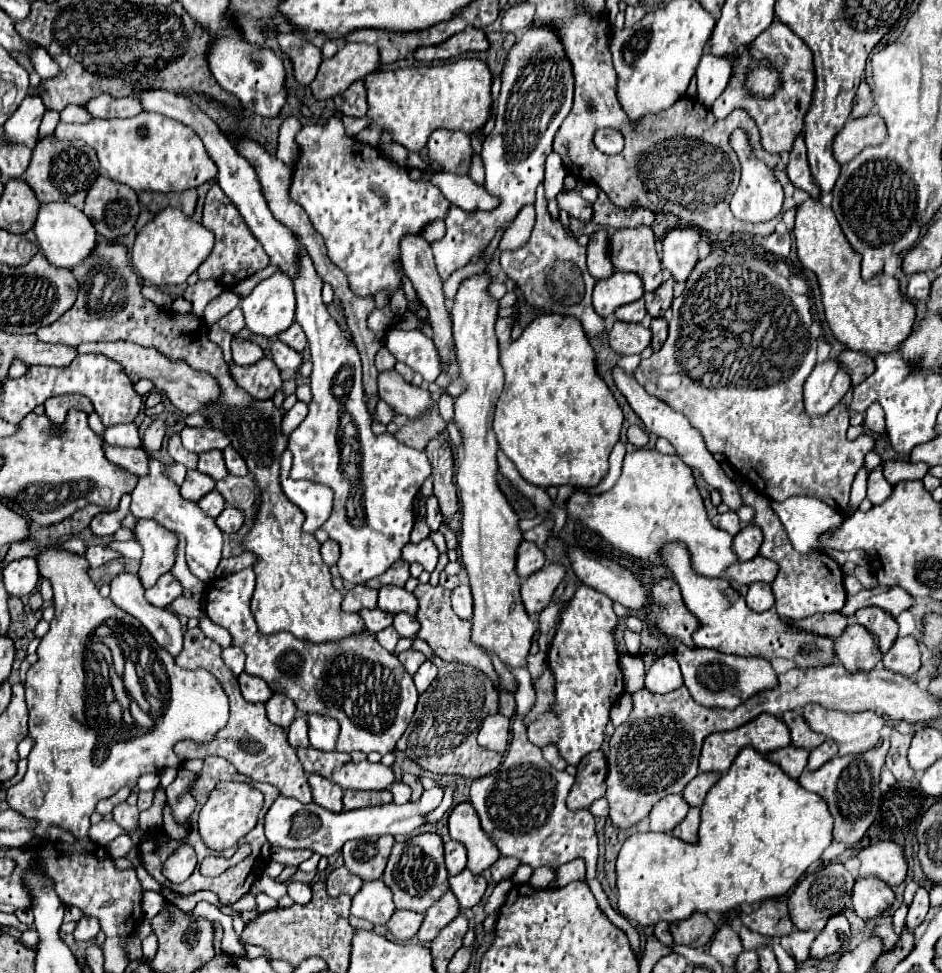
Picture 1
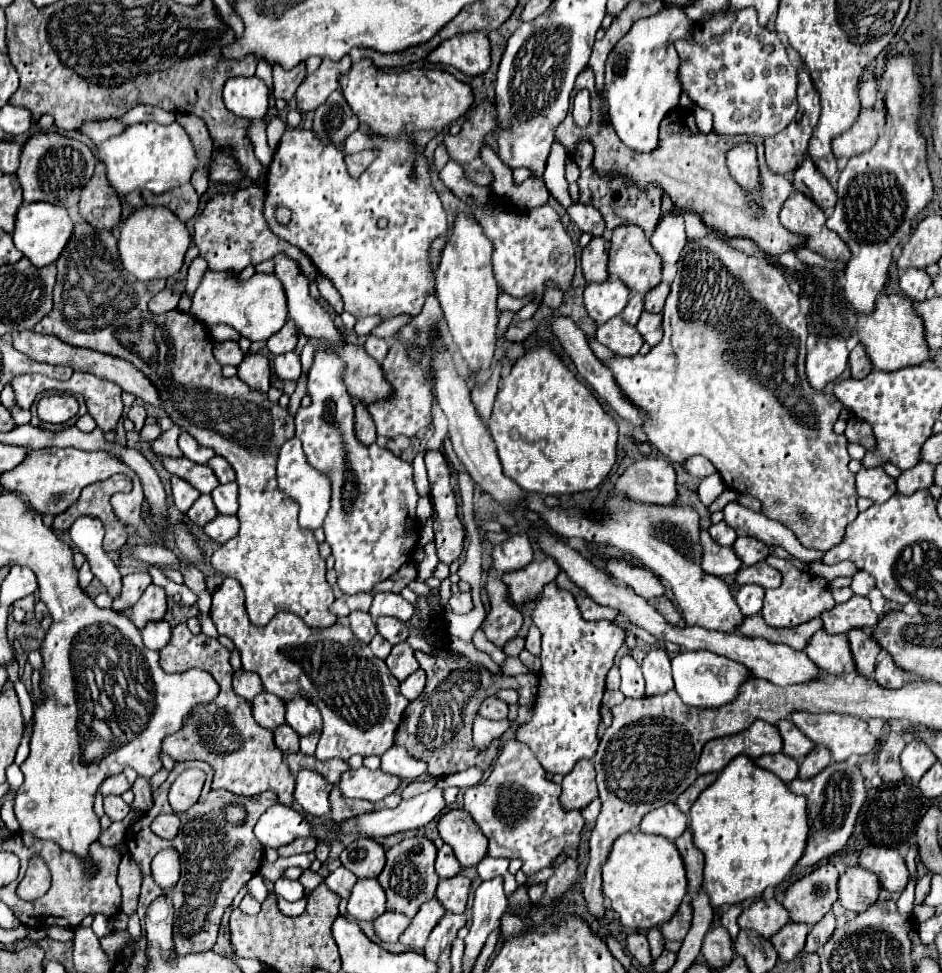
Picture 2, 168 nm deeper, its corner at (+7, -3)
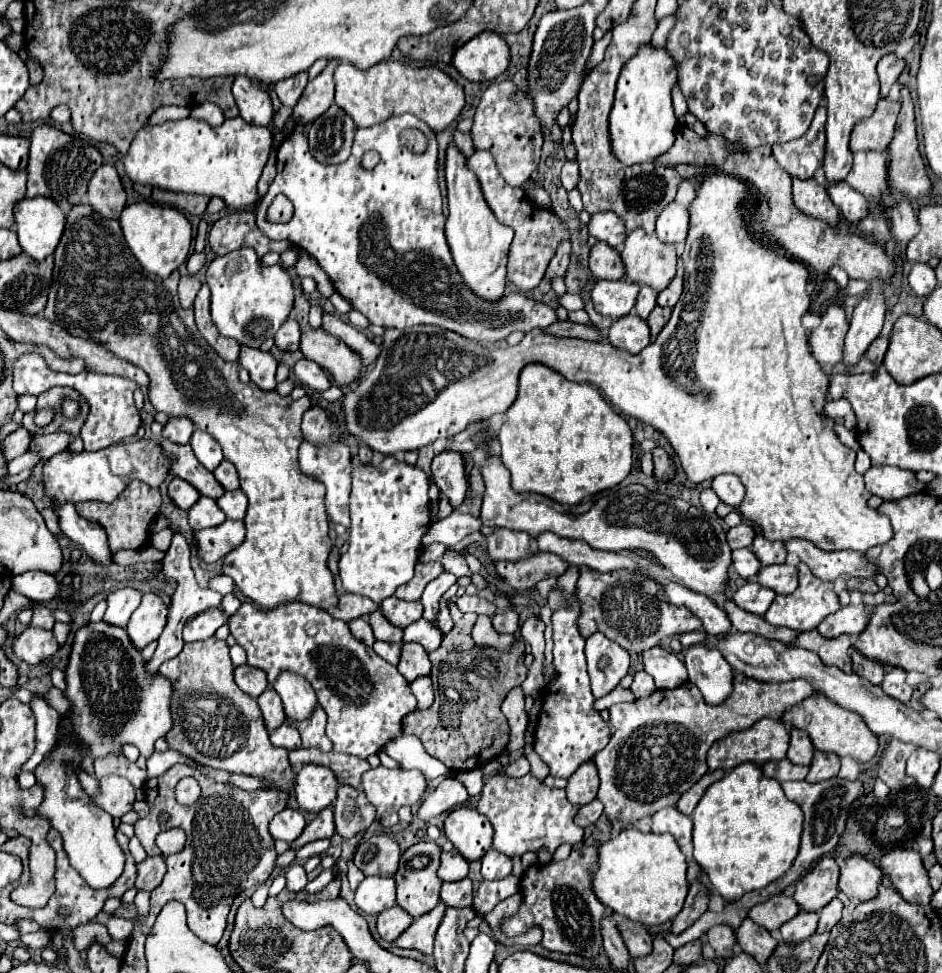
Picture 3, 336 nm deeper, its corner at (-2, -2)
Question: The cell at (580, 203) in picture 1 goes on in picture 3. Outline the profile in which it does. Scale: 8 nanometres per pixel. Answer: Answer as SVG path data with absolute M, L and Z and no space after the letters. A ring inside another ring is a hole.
M597 213L591 215L591 223L589 223L589 235L593 235L597 241L609 243L611 247L619 249L627 237L625 231L625 223L619 215L615 213Z

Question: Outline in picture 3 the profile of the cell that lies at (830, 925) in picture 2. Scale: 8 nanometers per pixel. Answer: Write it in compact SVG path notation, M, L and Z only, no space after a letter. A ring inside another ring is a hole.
M837 897L829 905L819 909L819 927L817 927L817 931L831 931L831 927L841 919L841 909L843 909L843 903Z

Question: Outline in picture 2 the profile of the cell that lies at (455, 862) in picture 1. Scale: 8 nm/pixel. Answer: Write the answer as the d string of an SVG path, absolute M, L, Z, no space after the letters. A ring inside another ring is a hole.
M444 844L440 850L438 850L438 858L436 858L436 872L440 878L450 878L450 876L456 876L460 872L460 862L456 860L452 848L448 844Z

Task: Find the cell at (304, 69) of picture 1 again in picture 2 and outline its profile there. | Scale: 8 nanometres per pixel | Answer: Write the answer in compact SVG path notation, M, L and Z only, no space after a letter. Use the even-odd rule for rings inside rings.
M304 62L294 66L292 70L286 70L280 64L274 64L274 96L290 100L296 94L298 86L302 84L304 78L306 78L306 64Z

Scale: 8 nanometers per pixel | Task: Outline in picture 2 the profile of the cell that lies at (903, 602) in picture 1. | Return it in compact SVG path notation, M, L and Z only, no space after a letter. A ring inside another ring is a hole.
M854 594L848 602L836 604L832 610L822 614L824 630L830 634L848 632L852 628L874 628L878 624L878 614L870 608L866 596Z

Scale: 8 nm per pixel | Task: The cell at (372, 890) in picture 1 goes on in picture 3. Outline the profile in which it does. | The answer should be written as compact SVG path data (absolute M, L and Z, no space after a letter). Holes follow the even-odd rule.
M365 877L355 891L355 905L365 915L377 915L395 905L395 879Z

